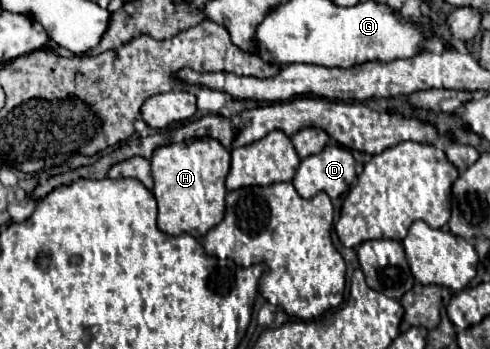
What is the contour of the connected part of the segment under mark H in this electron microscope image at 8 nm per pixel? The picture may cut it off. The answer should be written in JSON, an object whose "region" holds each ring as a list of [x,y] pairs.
{"region":[[[191,138],[159,146],[151,156],[153,194],[159,204],[157,226],[167,234],[191,234],[201,240],[225,212],[225,176],[229,172],[229,150],[215,138]]]}

